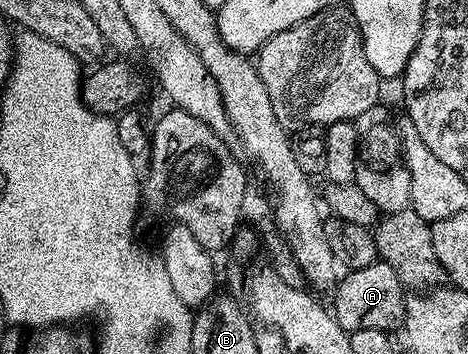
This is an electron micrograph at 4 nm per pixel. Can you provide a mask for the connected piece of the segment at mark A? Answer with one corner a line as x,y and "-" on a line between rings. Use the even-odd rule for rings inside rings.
376,262
372,266
347,271
345,275
346,277
343,280
341,277
337,281
336,287
333,289
333,292
335,292
332,311
336,322
346,333
349,334
356,330
384,330
385,332
393,333
394,328
401,329
403,327
406,318
407,293
404,291
404,286
400,282
396,270
392,270
392,266

